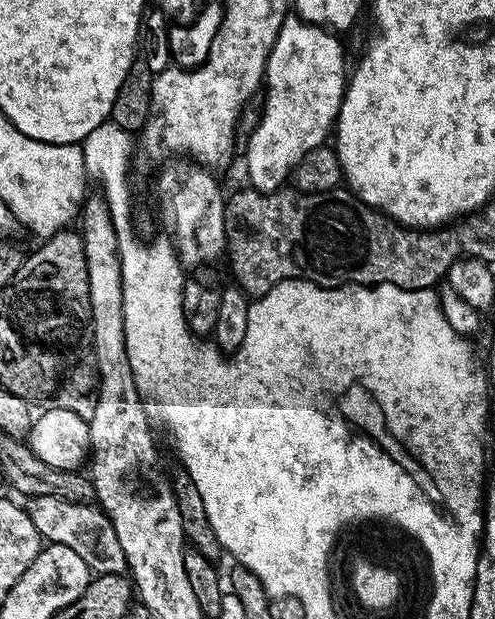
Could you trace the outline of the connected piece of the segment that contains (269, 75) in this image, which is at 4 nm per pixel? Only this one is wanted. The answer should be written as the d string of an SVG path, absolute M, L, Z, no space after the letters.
M289 17L284 20L282 29L278 33L278 37L274 41L274 49L268 51L268 64L264 70L263 86L268 87L268 96L264 99L264 116L260 119L260 124L252 131L252 136L248 139L248 179L253 188L258 191L279 191L289 182L290 176L295 171L298 164L302 161L302 157L306 157L306 153L310 153L310 149L325 146L324 139L333 134L336 126L336 118L338 113L345 106L344 88L346 86L346 67L344 71L344 47L340 44L341 36L333 33L326 27L319 27L313 23L307 23L305 19L299 17Z

